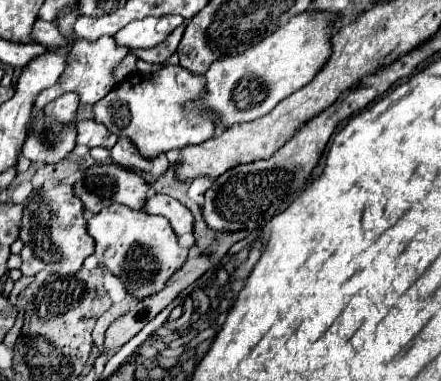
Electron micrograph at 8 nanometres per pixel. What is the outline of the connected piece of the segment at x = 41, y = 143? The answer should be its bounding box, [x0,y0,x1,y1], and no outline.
[22,113,76,163]

